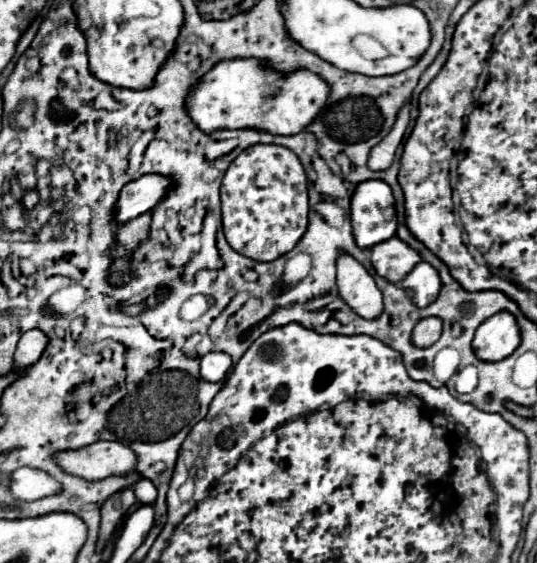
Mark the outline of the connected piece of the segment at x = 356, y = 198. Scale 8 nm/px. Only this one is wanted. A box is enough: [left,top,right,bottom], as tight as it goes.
[351,181,397,249]

